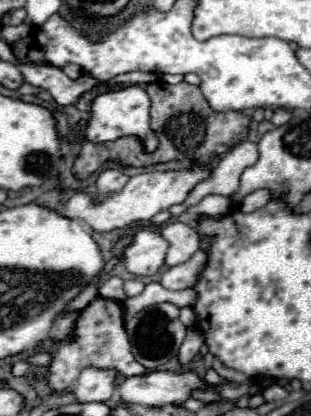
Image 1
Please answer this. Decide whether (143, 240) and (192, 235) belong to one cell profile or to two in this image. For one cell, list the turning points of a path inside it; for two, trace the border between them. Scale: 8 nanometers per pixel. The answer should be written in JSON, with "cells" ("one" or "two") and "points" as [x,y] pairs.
{"cells":"two","points":[[158,229],[159,232],[162,234],[162,237],[165,237],[166,241],[170,242],[170,248],[168,249],[168,254],[166,255],[165,267]]}

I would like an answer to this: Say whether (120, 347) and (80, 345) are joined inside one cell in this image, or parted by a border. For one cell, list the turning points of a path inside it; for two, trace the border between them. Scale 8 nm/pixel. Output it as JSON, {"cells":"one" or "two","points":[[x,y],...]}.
{"cells":"one","points":[[100,341]]}

